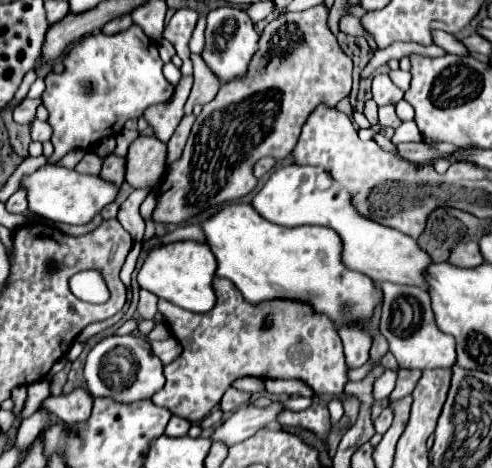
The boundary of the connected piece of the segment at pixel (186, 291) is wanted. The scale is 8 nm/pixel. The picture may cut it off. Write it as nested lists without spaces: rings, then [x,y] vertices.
[[[195,240],[171,242],[147,254],[145,264],[137,274],[137,282],[141,288],[153,292],[159,298],[165,298],[189,312],[205,314],[217,302],[213,292],[215,268],[217,268],[215,256],[205,242],[195,242]]]

